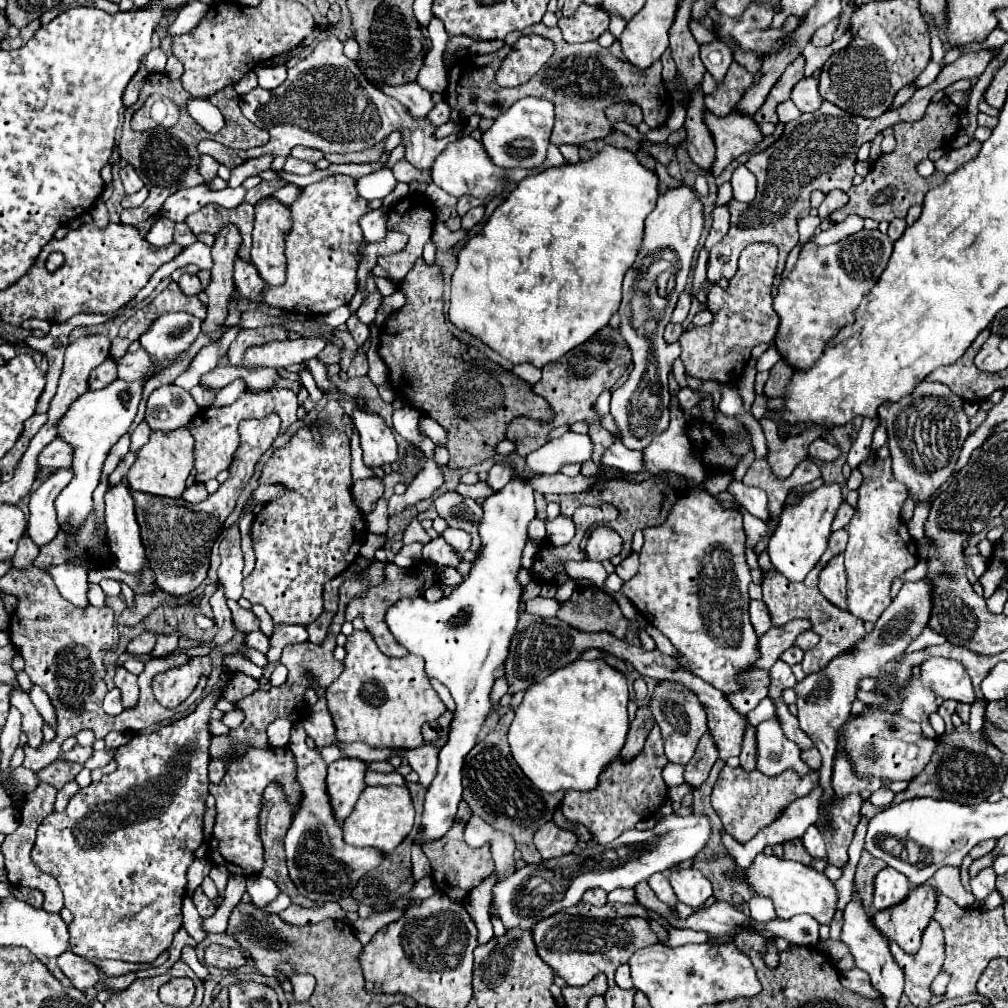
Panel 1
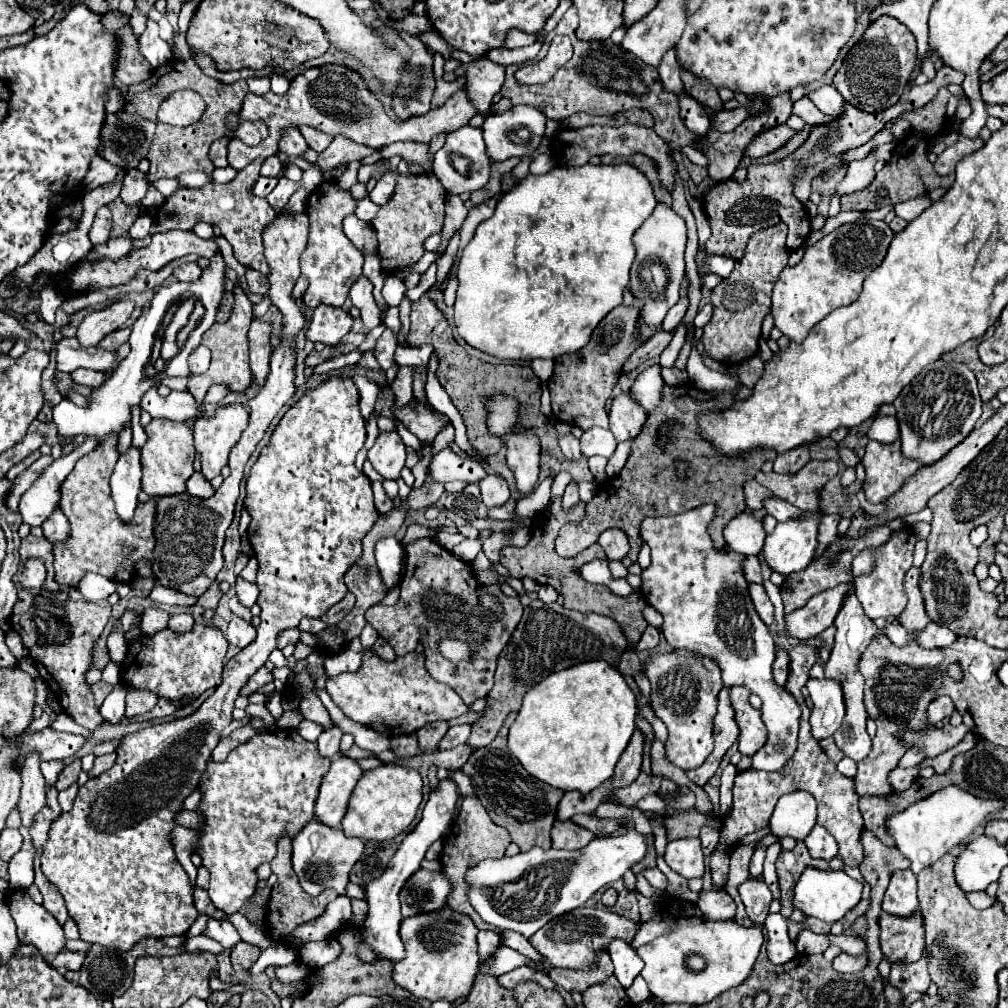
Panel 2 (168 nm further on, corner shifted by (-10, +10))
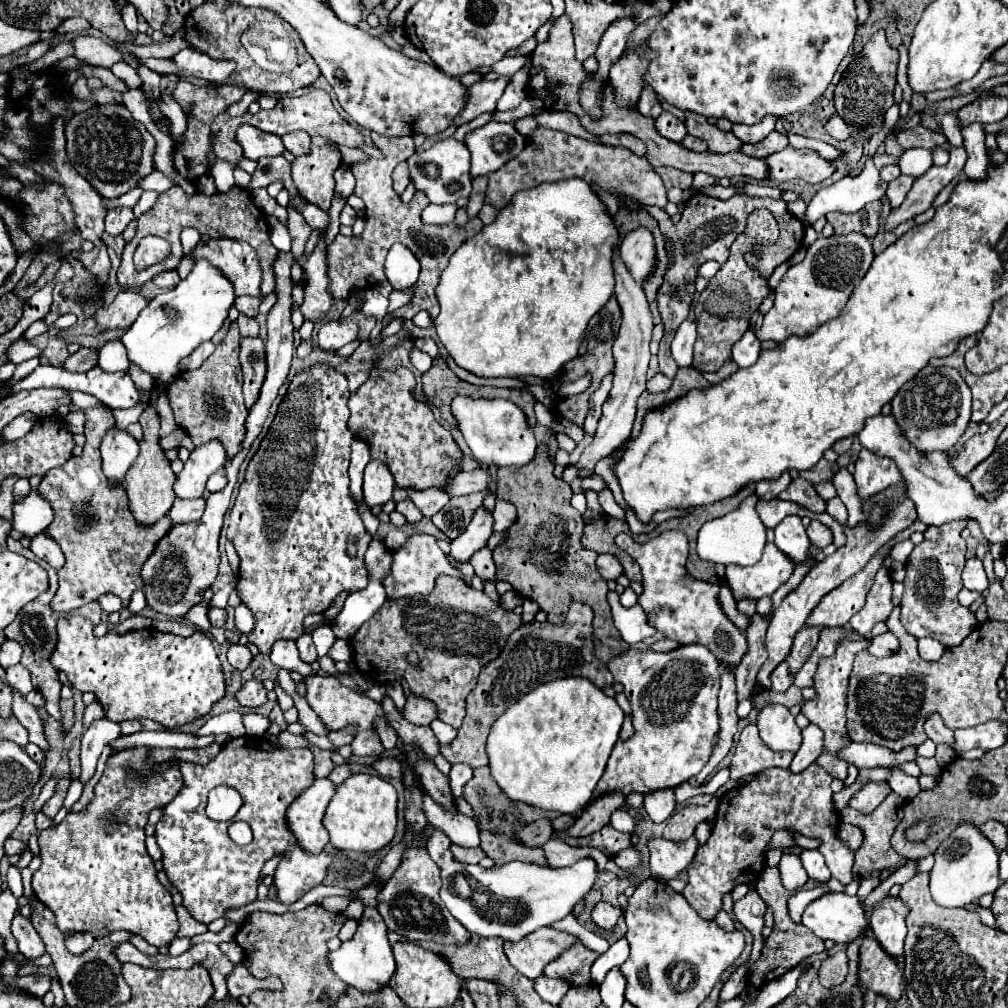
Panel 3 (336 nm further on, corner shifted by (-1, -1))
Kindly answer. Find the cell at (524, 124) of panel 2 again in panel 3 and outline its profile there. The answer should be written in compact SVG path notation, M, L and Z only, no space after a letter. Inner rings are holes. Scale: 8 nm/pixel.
M490 121L484 127L470 131L464 143L472 153L472 177L502 169L522 153L522 147L526 147L526 139L512 123L498 121Z

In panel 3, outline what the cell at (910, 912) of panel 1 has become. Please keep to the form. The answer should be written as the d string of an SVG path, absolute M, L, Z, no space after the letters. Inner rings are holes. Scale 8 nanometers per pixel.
M866 935L860 945L860 987L864 991L888 995L890 999L900 999L902 995L902 969L892 955L882 951L882 945L872 935Z

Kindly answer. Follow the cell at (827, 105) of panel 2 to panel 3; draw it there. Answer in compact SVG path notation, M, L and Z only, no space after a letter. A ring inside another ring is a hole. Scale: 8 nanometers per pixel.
M832 115L828 121L826 121L826 131L834 137L834 139L848 139L848 127L846 123L840 119L840 115Z

